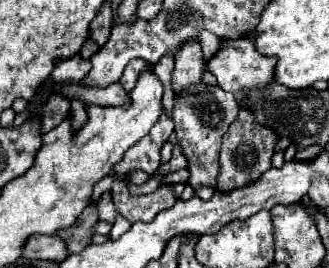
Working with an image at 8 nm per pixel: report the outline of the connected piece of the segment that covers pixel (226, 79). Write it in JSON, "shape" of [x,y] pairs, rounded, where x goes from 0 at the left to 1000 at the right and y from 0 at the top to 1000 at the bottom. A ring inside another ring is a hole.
{"shape":[[[729,142],[687,149],[626,254],[657,284],[675,336],[717,351],[778,321],[821,321],[833,306],[839,216],[790,201],[754,142]]]}

